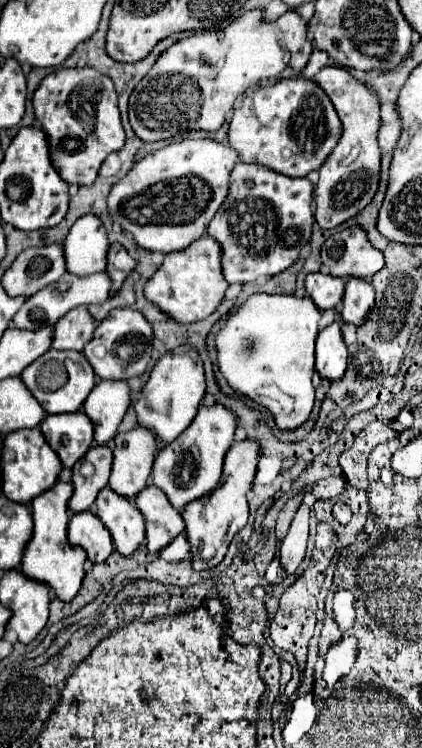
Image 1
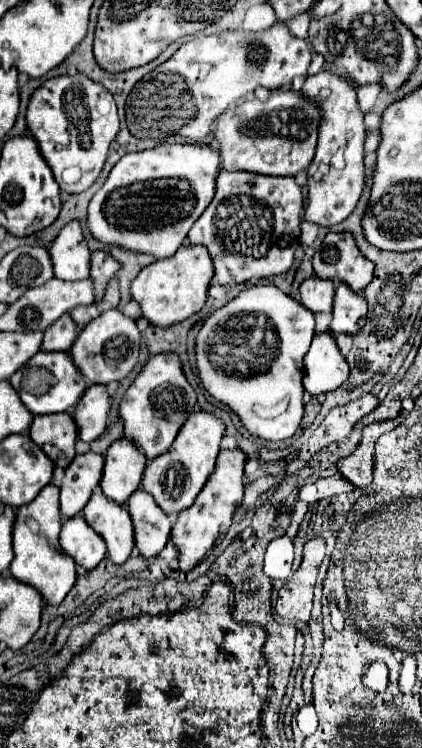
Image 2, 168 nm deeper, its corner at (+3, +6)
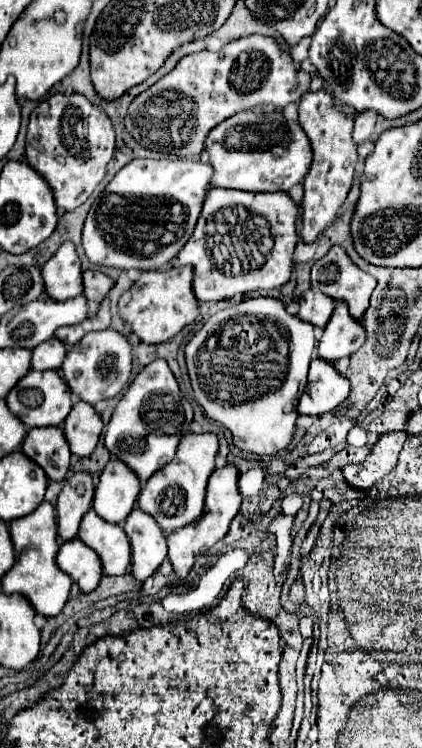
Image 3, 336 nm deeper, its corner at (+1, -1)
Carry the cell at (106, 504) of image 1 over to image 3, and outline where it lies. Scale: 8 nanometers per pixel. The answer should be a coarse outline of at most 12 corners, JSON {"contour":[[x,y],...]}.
{"contour":[[89,510],[77,536],[107,576],[129,572],[131,544],[121,526]]}

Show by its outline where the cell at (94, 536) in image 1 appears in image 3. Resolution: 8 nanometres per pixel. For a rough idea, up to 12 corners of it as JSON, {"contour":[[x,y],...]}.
{"contour":[[77,538],[59,548],[57,566],[93,592],[103,576],[99,558]]}

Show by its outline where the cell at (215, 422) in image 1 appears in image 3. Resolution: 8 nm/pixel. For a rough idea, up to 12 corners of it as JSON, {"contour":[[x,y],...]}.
{"contour":[[185,434],[179,462],[137,498],[165,534],[199,520],[217,436]]}

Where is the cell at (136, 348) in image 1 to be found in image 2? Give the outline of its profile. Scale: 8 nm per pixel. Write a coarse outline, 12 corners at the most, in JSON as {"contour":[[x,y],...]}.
{"contour":[[119,309],[79,333],[71,357],[89,385],[137,365],[141,333]]}

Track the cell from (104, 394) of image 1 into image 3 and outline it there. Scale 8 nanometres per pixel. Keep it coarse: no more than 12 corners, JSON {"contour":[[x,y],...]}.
{"contour":[[87,402],[63,422],[69,448],[79,458],[95,450],[103,422]]}

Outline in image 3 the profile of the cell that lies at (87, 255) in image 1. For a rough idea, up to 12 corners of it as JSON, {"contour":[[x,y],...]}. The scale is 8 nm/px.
{"contour":[[71,242],[41,268],[45,294],[65,302],[83,292]]}

